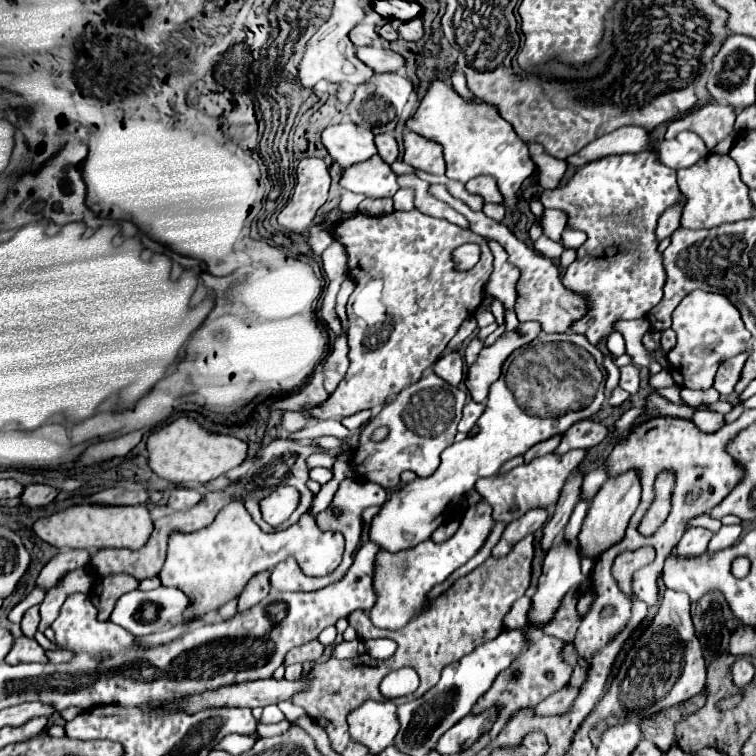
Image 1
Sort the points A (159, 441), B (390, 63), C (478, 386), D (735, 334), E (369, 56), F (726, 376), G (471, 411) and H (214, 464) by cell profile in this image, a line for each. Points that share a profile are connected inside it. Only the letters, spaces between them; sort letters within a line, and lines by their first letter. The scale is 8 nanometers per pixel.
A H
B E
C
D
F
G

